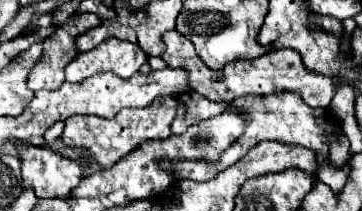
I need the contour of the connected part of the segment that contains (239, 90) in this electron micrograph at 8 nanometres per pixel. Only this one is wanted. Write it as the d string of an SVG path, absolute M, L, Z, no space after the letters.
M170 30L162 38L164 38L164 44L166 44L166 50L162 52L160 58L170 68L184 68L188 72L188 76L190 76L192 90L200 92L208 100L234 102L236 98L246 96L246 94L278 94L278 92L284 92L284 90L294 90L294 92L298 92L302 96L302 100L308 106L328 108L328 104L330 104L330 100L334 96L334 86L332 86L330 78L306 70L302 66L300 54L296 50L290 50L290 48L272 50L272 52L266 52L266 54L250 60L250 62L230 62L222 70L210 70L196 56L194 44L190 40L186 40L182 34L178 34L176 30Z

